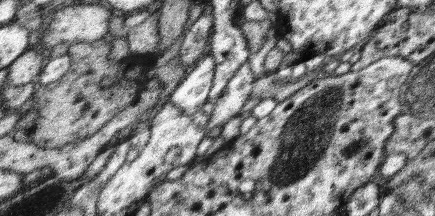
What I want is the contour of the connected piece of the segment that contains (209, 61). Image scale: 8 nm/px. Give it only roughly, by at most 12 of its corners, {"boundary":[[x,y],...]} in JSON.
{"boundary":[[211,54],[184,74],[169,101],[187,115],[203,109],[214,80]]}

